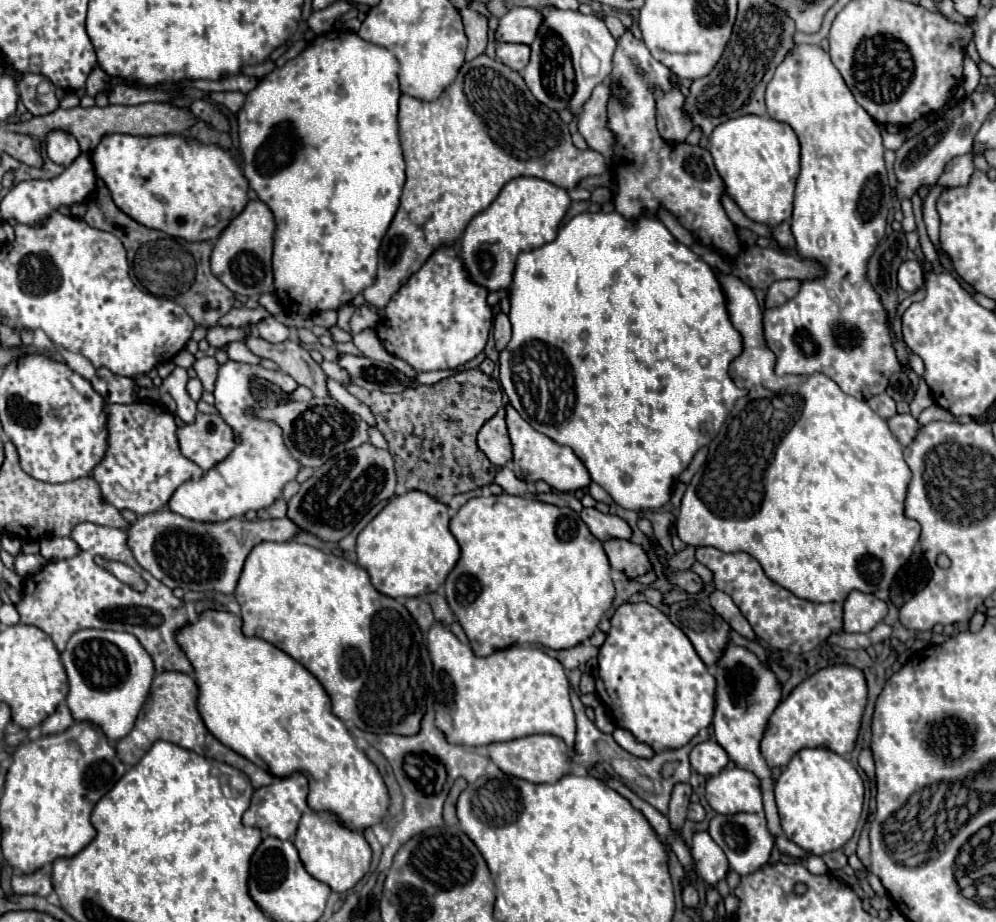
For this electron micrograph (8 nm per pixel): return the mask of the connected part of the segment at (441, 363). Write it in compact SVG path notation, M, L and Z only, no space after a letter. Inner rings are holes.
M440 247L422 267L416 271L392 297L386 307L384 319L376 325L376 333L384 345L384 349L402 361L406 361L416 371L440 371L440 369L456 369L466 361L474 359L482 353L490 327L492 327L492 309L486 303L488 291L484 287L468 281L464 265L454 247Z

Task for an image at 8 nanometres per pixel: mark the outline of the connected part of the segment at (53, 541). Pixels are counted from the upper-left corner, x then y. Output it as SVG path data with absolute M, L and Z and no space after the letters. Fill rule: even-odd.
M44 537L40 541L40 555L48 561L68 559L78 553L78 545L70 537Z

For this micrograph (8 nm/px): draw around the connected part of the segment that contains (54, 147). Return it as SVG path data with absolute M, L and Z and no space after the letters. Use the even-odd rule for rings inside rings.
M52 131L46 139L46 149L48 149L48 157L58 163L68 167L72 161L76 161L76 157L80 157L80 145L78 141L62 131Z

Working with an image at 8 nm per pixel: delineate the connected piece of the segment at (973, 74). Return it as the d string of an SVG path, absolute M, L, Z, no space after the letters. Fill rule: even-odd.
M966 57L964 61L964 81L962 81L962 87L964 87L964 93L974 93L976 87L980 83L980 71L978 67L974 65L974 61L970 57Z

